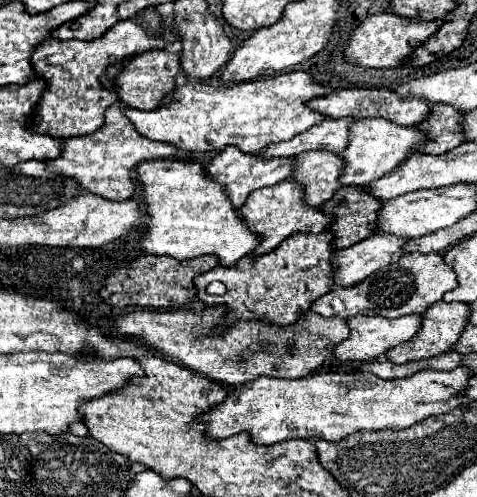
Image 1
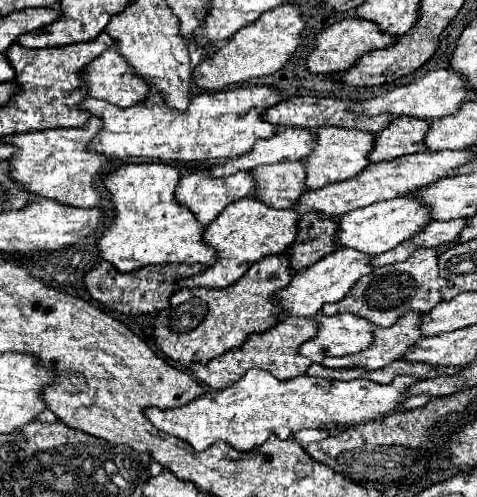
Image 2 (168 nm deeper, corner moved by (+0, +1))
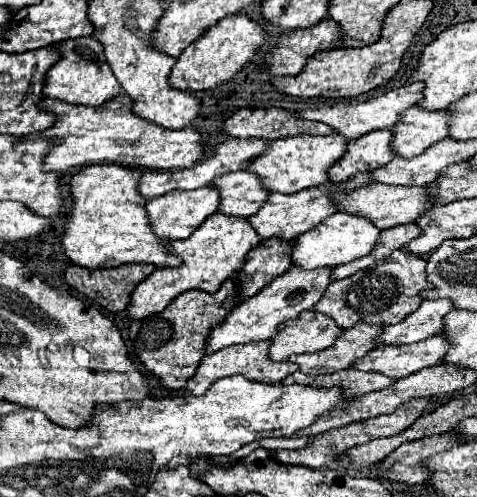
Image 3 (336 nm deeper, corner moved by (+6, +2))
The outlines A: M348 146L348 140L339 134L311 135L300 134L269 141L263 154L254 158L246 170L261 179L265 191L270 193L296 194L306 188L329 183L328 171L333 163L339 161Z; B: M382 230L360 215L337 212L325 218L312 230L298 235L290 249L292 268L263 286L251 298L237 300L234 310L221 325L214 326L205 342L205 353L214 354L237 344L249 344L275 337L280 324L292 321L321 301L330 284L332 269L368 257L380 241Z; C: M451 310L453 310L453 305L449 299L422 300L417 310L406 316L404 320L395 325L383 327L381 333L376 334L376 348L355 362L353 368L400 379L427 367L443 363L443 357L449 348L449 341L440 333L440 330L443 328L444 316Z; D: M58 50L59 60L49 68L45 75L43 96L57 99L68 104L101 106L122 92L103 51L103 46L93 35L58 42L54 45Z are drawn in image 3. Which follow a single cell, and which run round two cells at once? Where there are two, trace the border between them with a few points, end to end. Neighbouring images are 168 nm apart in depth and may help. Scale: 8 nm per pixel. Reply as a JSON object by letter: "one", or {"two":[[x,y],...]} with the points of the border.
{"A":"one","B":{"two":[[292,267],[315,269],[330,266],[332,268]]},"C":{"two":[[439,333],[429,335],[413,343],[376,345]]},"D":"one"}

